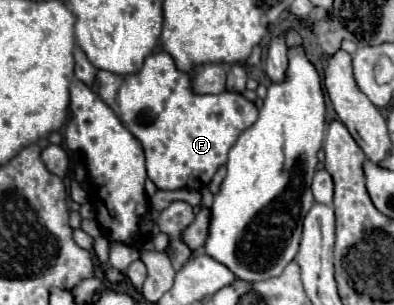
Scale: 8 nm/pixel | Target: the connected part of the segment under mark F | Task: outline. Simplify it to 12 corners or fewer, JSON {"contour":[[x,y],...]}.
{"contour":[[167,51],[97,71],[159,189],[203,189],[259,109]]}

